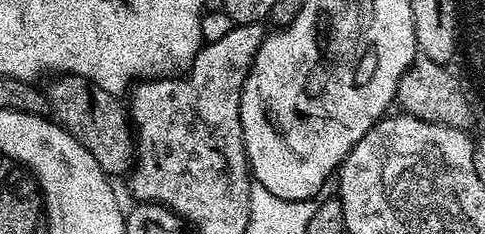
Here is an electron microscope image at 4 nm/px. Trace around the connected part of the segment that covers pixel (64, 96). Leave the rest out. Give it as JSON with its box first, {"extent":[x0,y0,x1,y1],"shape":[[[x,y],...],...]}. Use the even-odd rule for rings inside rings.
{"extent":[45,74,135,178],"shape":[[[59,74],[52,80],[55,81],[45,88],[45,95],[58,124],[97,158],[97,166],[101,166],[108,176],[118,178],[122,172],[123,175],[130,173],[135,159],[135,133],[124,101],[80,76]]]}

